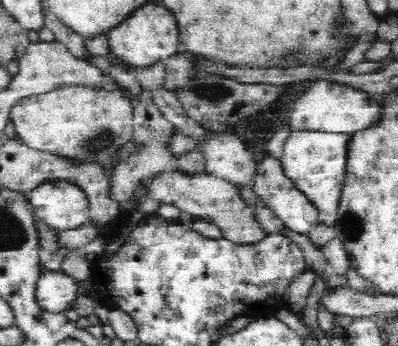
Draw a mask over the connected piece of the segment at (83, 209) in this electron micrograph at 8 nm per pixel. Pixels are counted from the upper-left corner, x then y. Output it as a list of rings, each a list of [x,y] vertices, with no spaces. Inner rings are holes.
[[[68,180],[43,182],[36,189],[26,193],[26,196],[34,208],[35,217],[57,232],[82,227],[89,221],[89,201],[84,190]]]

